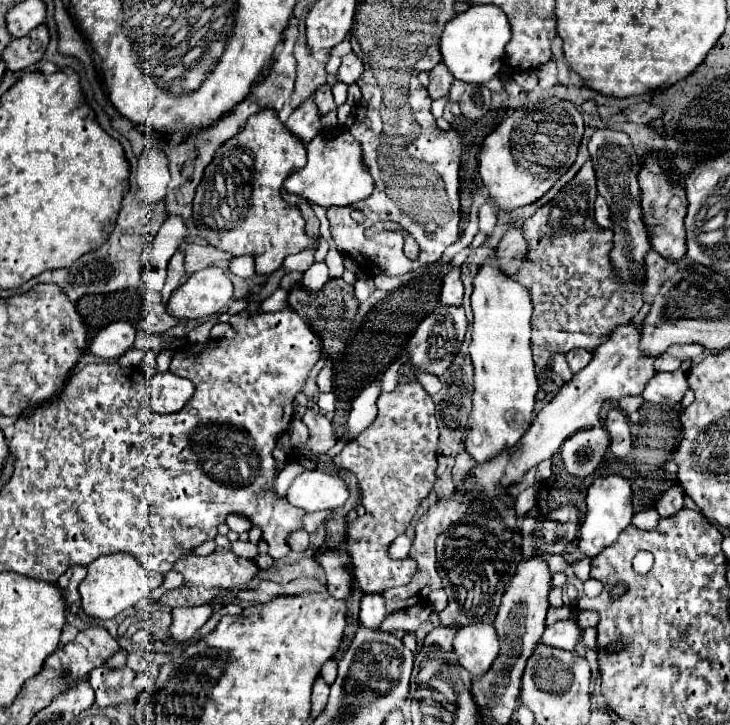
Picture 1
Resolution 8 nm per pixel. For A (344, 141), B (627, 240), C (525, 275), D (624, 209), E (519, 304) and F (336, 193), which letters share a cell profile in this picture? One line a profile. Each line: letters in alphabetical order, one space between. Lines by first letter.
A F
B D
C
E

